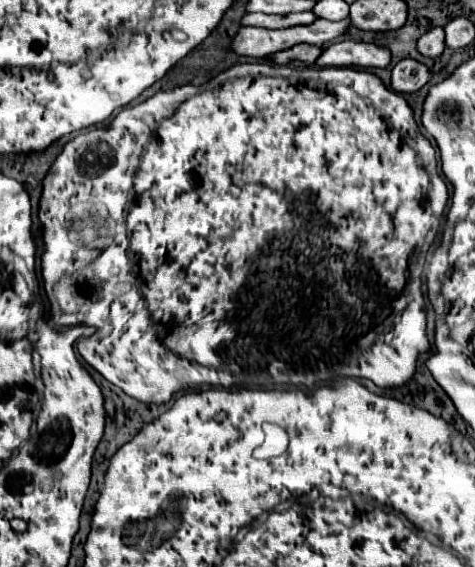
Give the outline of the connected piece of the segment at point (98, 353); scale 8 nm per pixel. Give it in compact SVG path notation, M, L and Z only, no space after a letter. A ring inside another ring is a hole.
M260 61L258 65L252 67L248 67L248 63L236 65L200 87L184 85L172 91L160 91L140 105L122 109L108 127L94 129L90 133L80 133L78 137L68 141L42 181L38 219L42 225L42 241L44 241L42 279L48 299L52 301L52 285L54 281L60 279L60 275L74 273L84 267L92 269L92 271L86 269L80 275L76 313L64 313L60 311L60 305L52 303L50 311L54 313L50 321L54 325L62 323L62 327L64 325L96 327L96 333L92 337L78 339L78 353L104 379L108 379L112 385L120 387L126 395L142 403L160 405L170 401L172 395L178 391L204 387L204 385L222 387L222 389L250 387L250 385L256 385L258 389L276 389L276 385L310 389L318 381L330 381L334 377L352 377L352 379L370 379L378 387L402 387L414 377L418 355L430 351L430 343L426 335L423 282L411 285L410 279L412 275L422 275L418 273L420 269L418 265L414 269L412 259L416 259L414 263L420 263L420 259L425 258L438 234L441 217L448 203L448 187L444 179L438 175L436 165L435 150L429 140L420 133L414 119L414 111L408 105L408 101L402 95L390 91L382 83L382 79L370 71L352 69L352 67L322 67L322 69L314 67L314 69L296 71L290 67L282 69L282 67L266 65L266 61ZM126 201L128 201L128 225L124 217ZM100 207L108 211L104 217L100 217L98 211ZM128 247L132 251L134 263L128 261Z

